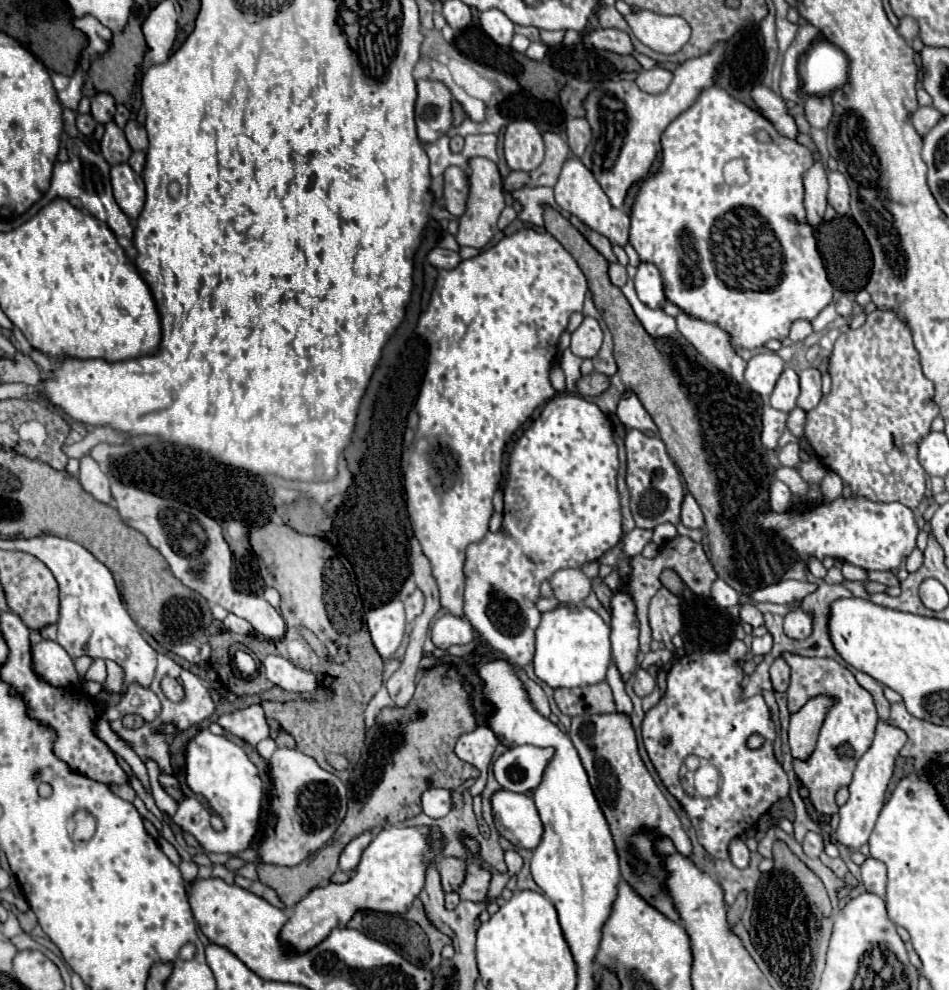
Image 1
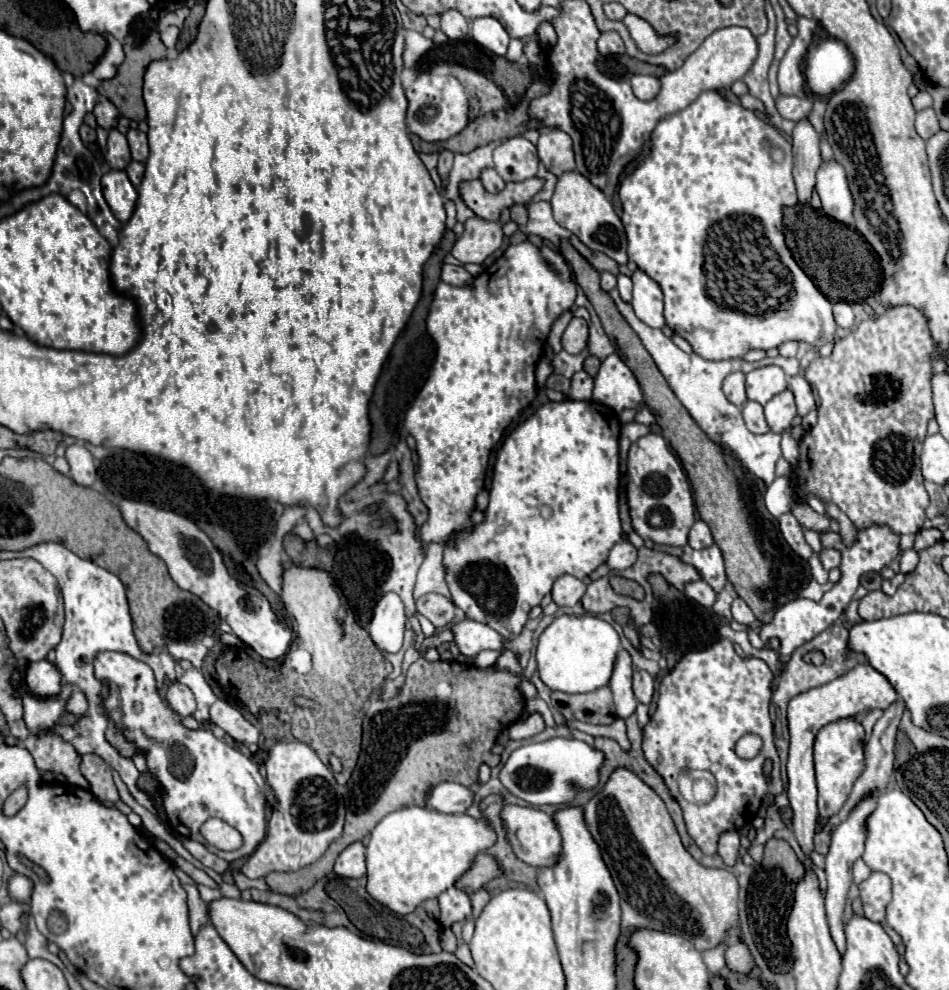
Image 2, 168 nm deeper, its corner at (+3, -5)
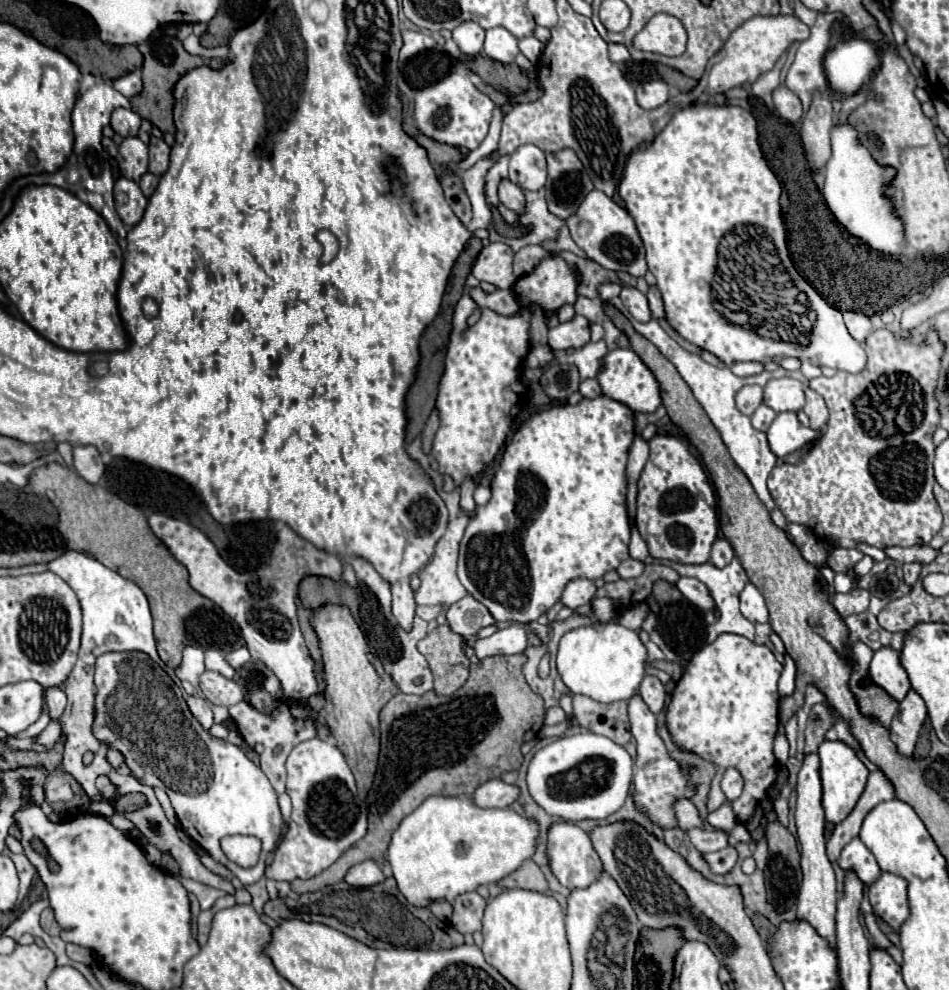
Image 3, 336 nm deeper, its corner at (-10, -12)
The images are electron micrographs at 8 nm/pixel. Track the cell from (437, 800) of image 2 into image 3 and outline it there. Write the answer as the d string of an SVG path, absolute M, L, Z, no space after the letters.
M491 779L483 783L471 797L479 807L509 807L519 799L519 787L505 783L503 779Z

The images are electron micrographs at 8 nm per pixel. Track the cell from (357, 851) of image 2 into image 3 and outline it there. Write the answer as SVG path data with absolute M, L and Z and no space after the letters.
M363 861L363 863L357 863L353 865L347 875L345 875L345 881L353 887L371 887L371 885L377 885L381 883L385 877L383 877L383 871L381 867L375 863L375 861Z

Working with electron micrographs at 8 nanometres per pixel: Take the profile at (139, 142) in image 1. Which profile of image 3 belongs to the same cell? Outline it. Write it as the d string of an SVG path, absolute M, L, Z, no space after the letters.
M151 137L149 143L149 173L153 175L163 175L169 167L169 145L163 139Z

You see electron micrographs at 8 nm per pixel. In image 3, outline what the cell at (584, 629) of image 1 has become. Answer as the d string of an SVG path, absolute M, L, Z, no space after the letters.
M619 623L585 625L563 635L557 653L557 669L563 683L575 695L587 695L599 703L629 701L641 679L645 677L647 647L641 643L639 633Z

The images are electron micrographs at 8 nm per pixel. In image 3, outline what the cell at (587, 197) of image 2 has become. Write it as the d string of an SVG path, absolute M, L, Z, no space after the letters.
M591 191L583 199L579 211L575 215L571 215L565 223L571 231L573 241L585 251L585 255L591 261L599 263L601 267L605 267L609 271L625 271L633 277L641 277L647 273L645 247L643 247L643 241L639 237L633 217L605 193Z

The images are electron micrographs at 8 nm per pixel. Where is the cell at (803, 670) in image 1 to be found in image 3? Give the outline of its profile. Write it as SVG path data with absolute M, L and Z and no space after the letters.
M823 741L819 745L819 775L821 775L821 785L823 785L823 795L821 803L825 809L825 819L831 823L841 823L855 807L859 801L865 783L867 783L867 767L859 761L859 757L853 753L853 749L841 741Z

